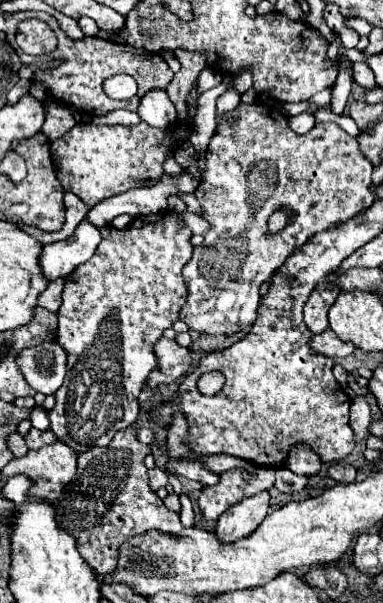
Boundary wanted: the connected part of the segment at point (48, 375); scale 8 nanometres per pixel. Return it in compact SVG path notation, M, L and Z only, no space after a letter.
M45 342L37 348L25 350L17 358L19 370L35 392L45 396L55 394L65 378L65 354L57 342Z

